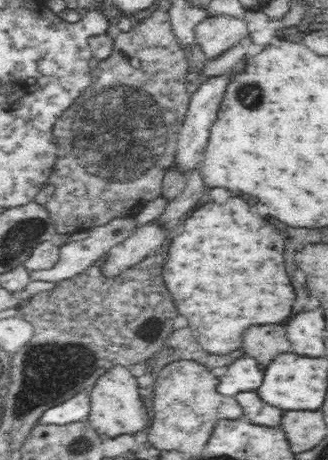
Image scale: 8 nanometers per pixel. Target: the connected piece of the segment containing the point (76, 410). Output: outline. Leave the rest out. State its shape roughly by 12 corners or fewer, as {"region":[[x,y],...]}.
{"region":[[78,392],[44,412],[39,424],[89,420],[90,392]]}

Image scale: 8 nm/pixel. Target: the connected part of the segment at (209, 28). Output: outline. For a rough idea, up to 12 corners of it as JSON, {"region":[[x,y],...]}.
{"region":[[210,16],[195,31],[206,61],[249,36],[246,23]]}

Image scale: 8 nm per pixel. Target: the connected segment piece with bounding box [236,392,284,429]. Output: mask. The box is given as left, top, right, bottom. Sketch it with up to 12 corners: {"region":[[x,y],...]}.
{"region":[[256,392],[236,396],[252,424],[280,428],[284,411]]}

